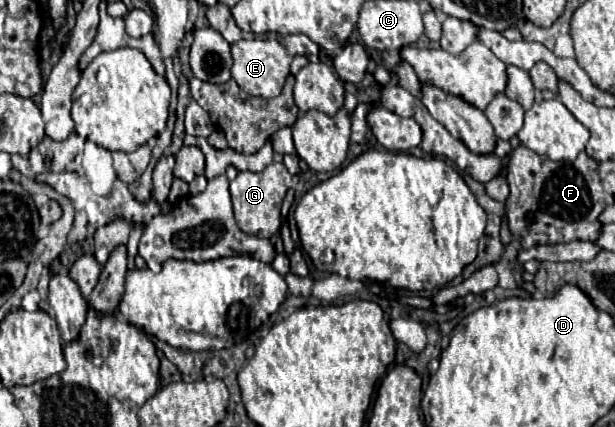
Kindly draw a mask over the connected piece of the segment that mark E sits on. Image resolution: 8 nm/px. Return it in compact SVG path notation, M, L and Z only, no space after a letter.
M241 38L239 42L231 44L231 54L233 54L231 76L239 84L241 90L245 90L251 96L261 96L261 98L275 98L281 94L285 78L289 76L291 56L277 40L259 40L259 38L245 40L245 38Z

